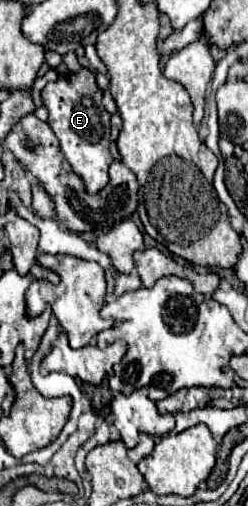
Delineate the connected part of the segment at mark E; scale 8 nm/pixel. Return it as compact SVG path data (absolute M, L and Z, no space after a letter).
M81 68L77 74L59 76L55 82L47 82L41 90L43 104L49 108L49 124L59 138L61 152L71 164L73 172L83 178L87 192L95 194L109 182L109 164L113 162L109 152L109 112L101 102L101 90L95 84L95 76L89 68Z

